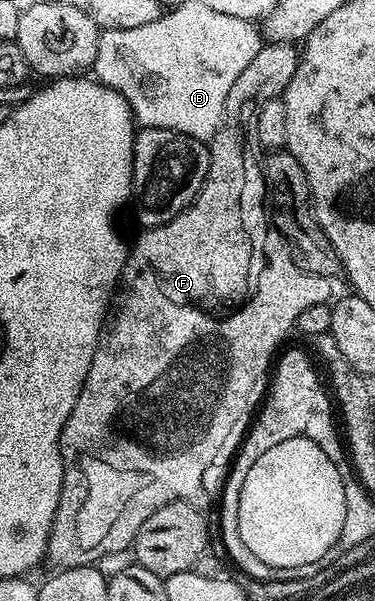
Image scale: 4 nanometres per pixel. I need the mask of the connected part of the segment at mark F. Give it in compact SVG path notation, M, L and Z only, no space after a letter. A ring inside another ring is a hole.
M263 43L260 54L256 54L256 58L252 58L252 62L248 62L247 68L240 73L240 78L236 78L236 83L232 85L228 99L224 102L222 124L208 144L210 165L206 181L199 190L198 197L190 203L189 208L185 208L181 214L166 224L139 231L138 241L135 244L133 241L129 245L126 264L122 267L122 279L118 281L118 287L112 297L113 307L107 311L106 320L102 323L102 333L96 342L96 350L92 354L92 366L88 366L88 378L60 434L64 482L60 490L60 502L56 506L56 514L50 527L50 537L46 543L46 560L54 563L55 569L79 568L85 564L94 566L106 554L131 547L140 526L144 526L144 522L148 522L148 518L152 518L152 514L156 514L160 506L168 506L172 502L182 500L196 509L206 510L210 504L210 496L206 493L204 482L206 471L213 464L229 465L238 449L242 447L242 439L246 437L252 417L257 413L268 391L276 353L283 347L282 339L290 331L292 333L295 331L300 318L300 310L308 310L308 306L325 304L331 299L331 281L325 276L310 276L303 272L295 264L282 235L274 231L265 219L262 219L263 221L250 220L247 224L238 220L238 200L263 199L266 191L266 183L262 180L262 160L260 155L258 156L260 145L256 134L256 118L264 102L281 97L285 92L288 82L292 82L292 74L296 74L299 59L300 52L295 45ZM245 228L250 231L247 236L242 233Z

